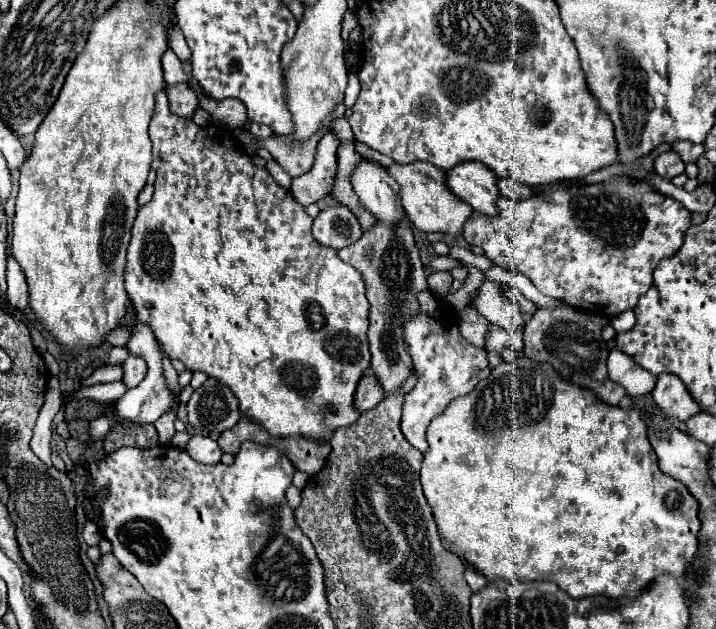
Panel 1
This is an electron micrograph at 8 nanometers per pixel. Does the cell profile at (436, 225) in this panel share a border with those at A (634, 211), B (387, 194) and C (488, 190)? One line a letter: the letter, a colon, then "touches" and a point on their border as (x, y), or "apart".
A: touches (465, 222)
B: touches (398, 189)
C: touches (455, 194)

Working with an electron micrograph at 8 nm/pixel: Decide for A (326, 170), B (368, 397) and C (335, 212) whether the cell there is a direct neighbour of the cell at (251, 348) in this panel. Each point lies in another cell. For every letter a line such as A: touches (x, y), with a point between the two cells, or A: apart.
A: touches (295, 199)
B: touches (355, 392)
C: touches (318, 241)

